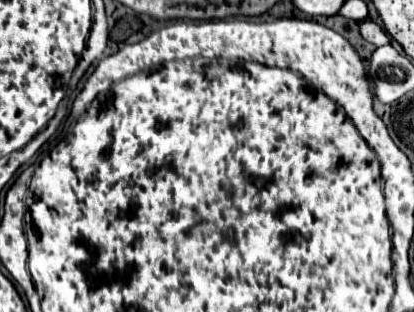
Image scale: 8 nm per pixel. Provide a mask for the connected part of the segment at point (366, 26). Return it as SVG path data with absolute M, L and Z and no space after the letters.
M371 20L361 22L361 36L367 42L373 42L375 46L383 46L383 44L389 44L391 42L391 36L383 30L383 26L379 26L379 24L371 22Z

